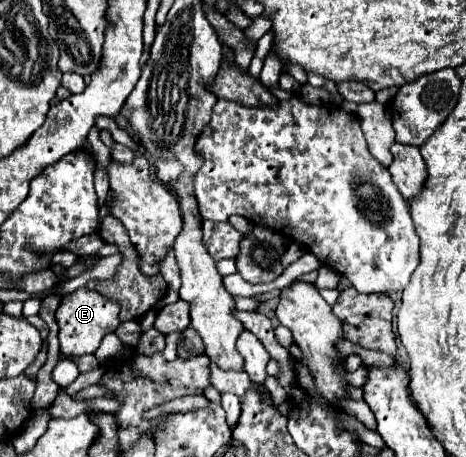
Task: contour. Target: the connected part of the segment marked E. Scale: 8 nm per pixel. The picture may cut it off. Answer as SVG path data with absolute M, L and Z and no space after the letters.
M81 287L75 293L61 297L61 303L55 311L55 321L59 325L61 353L65 357L67 355L81 357L81 355L87 355L87 353L95 353L97 347L101 345L103 337L119 327L119 305L105 299L103 295L89 291L87 287Z

